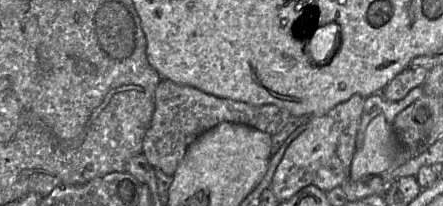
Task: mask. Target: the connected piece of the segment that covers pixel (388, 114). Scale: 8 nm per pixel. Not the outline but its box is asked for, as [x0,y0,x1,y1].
[356,85,424,150]

